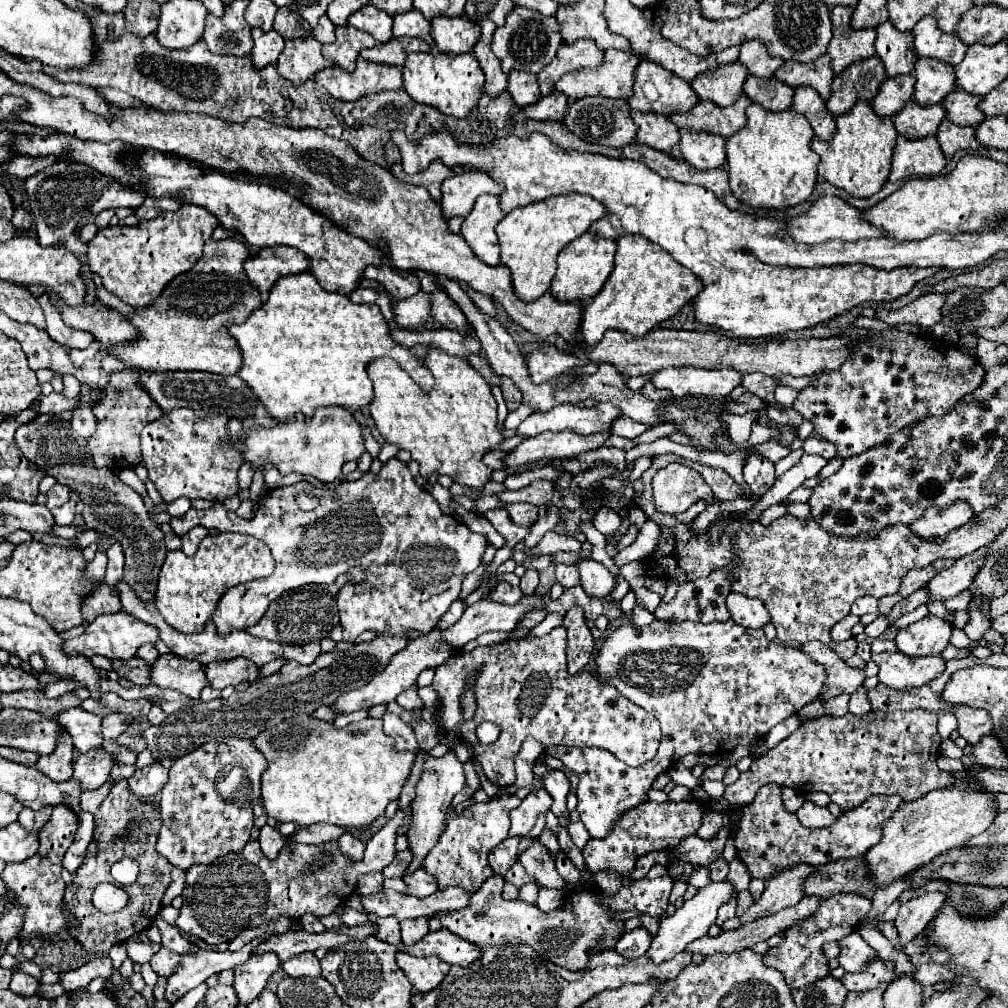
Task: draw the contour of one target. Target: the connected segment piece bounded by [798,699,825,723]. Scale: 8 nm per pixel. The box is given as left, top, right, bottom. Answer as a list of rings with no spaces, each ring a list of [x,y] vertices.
[[[819,699],[812,701],[810,704],[803,707],[798,715],[800,716],[801,723],[812,718],[818,718],[825,714],[823,704]]]

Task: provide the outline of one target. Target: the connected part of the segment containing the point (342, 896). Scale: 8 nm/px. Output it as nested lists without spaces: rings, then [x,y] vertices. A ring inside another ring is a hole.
[[[398,808],[396,816],[386,822],[382,832],[376,832],[368,840],[366,858],[362,862],[346,860],[336,842],[328,844],[328,854],[332,862],[318,866],[316,862],[324,856],[324,846],[314,844],[288,844],[280,850],[278,858],[268,860],[258,840],[248,840],[242,852],[232,852],[222,856],[212,864],[196,864],[186,872],[186,886],[182,892],[184,904],[180,908],[180,916],[176,926],[184,934],[192,934],[204,940],[210,946],[234,940],[244,928],[256,928],[264,922],[278,920],[280,916],[288,916],[290,920],[300,920],[304,914],[314,914],[318,918],[328,916],[338,910],[346,902],[346,896],[356,892],[356,882],[362,874],[380,872],[388,866],[396,856],[396,830],[402,826],[406,818],[406,810]],[[308,866],[316,866],[316,870],[304,872]]]

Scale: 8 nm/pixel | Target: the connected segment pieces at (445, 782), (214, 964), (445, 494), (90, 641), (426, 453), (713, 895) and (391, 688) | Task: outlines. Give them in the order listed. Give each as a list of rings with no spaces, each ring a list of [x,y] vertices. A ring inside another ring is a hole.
[[[452,750],[442,758],[428,758],[426,760],[422,780],[416,786],[416,800],[414,800],[414,806],[412,806],[412,822],[410,822],[410,828],[406,832],[410,852],[414,854],[414,860],[406,868],[406,874],[412,874],[412,872],[416,872],[420,868],[424,856],[430,852],[430,848],[440,838],[440,832],[444,832],[448,806],[452,804],[452,798],[462,790],[462,786],[464,786],[462,764],[456,760]]]
[[[260,938],[244,946],[240,952],[218,952],[218,950],[202,950],[198,948],[194,954],[182,956],[180,968],[168,978],[168,988],[166,988],[166,1000],[172,1004],[182,998],[188,990],[196,988],[202,984],[210,974],[230,970],[242,962],[246,962],[254,950],[254,946],[262,942]]]
[[[434,482],[432,488],[430,488],[430,492],[432,492],[432,496],[438,500],[440,508],[442,508],[446,514],[454,514],[454,512],[448,508],[448,500],[450,500],[452,496],[450,496],[450,492],[448,492],[444,486],[440,486],[438,482]]]
[[[116,612],[116,614],[108,614],[108,616],[98,616],[94,622],[90,622],[86,626],[86,630],[80,636],[66,640],[64,650],[68,654],[84,654],[88,658],[94,654],[100,654],[106,658],[132,658],[132,656],[136,656],[136,650],[148,642],[150,644],[158,642],[158,632],[154,626],[134,618],[132,614]]]
[[[428,348],[420,362],[432,372],[436,382],[430,392],[424,392],[390,360],[372,360],[368,364],[366,372],[374,384],[374,398],[368,406],[370,416],[386,442],[398,444],[412,454],[424,478],[432,472],[448,474],[458,484],[482,490],[492,474],[482,456],[504,440],[496,428],[496,400],[490,384],[464,358],[450,356],[442,348]]]
[[[710,882],[706,888],[702,888],[692,900],[686,900],[672,916],[666,916],[664,920],[660,920],[660,930],[654,936],[646,956],[654,962],[654,964],[662,964],[670,958],[674,958],[678,952],[684,950],[686,944],[690,944],[696,938],[702,938],[708,934],[710,924],[716,920],[716,912],[718,906],[722,906],[724,902],[728,902],[728,898],[734,894],[736,890],[732,888],[732,884],[728,882]]]
[[[434,628],[430,630],[428,634],[424,636],[418,636],[414,640],[408,642],[408,648],[404,648],[404,652],[396,652],[396,656],[392,656],[392,660],[388,662],[388,666],[384,668],[384,672],[380,672],[372,682],[368,682],[366,686],[362,688],[356,688],[356,690],[350,690],[346,692],[344,696],[340,696],[334,704],[334,708],[340,712],[340,714],[346,714],[346,712],[354,712],[354,710],[366,710],[370,706],[376,706],[376,704],[388,704],[392,700],[396,700],[398,694],[402,694],[404,690],[408,690],[410,686],[416,684],[418,676],[422,670],[426,668],[436,668],[440,666],[442,662],[446,662],[450,656],[452,656],[452,648],[440,648],[440,636],[444,634],[444,630],[440,628]]]

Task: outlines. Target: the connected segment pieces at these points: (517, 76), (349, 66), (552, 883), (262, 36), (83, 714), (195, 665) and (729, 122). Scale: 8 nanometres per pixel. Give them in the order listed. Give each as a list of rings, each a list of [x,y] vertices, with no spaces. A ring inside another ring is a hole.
[[[512,70],[508,74],[508,92],[512,94],[512,100],[520,108],[534,104],[542,96],[538,90],[536,76],[530,72],[522,72],[522,70]]]
[[[338,26],[336,28],[336,40],[332,44],[322,46],[322,54],[344,68],[346,72],[352,72],[356,68],[356,58],[362,48],[370,48],[374,44],[372,36],[368,32],[362,32],[358,28],[350,26]]]
[[[534,842],[526,852],[520,854],[518,860],[524,866],[526,874],[532,876],[538,886],[564,888],[566,882],[558,876],[556,868],[554,868],[554,858],[550,856],[550,852],[540,842]]]
[[[252,28],[252,40],[254,40],[254,48],[250,58],[256,68],[274,64],[278,60],[278,54],[284,48],[284,38],[276,30],[264,32],[260,28]]]
[[[68,708],[58,716],[58,722],[70,732],[74,748],[82,754],[102,748],[102,720],[84,708]]]
[[[170,654],[158,656],[158,660],[152,664],[150,680],[160,688],[172,688],[190,698],[200,698],[202,688],[208,686],[200,662]]]
[[[740,96],[732,106],[720,108],[712,102],[698,102],[686,114],[670,114],[668,118],[678,128],[688,128],[690,132],[707,132],[730,138],[746,124],[746,108],[752,104],[750,98]]]

